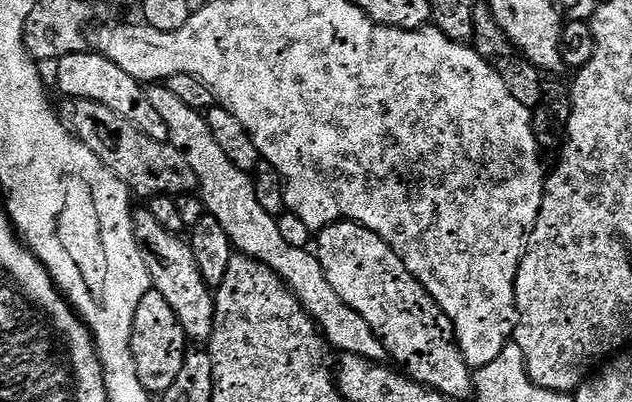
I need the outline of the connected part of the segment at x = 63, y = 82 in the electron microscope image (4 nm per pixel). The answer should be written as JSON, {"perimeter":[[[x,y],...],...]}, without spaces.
{"perimeter":[[[86,52],[58,58],[55,69],[57,69],[57,86],[65,98],[86,98],[95,104],[103,104],[111,108],[111,112],[135,124],[135,128],[147,132],[151,140],[169,141],[167,124],[163,124],[163,116],[159,116],[155,108],[151,108],[151,100],[147,100],[146,87],[131,76],[127,76],[127,72],[119,68],[119,64],[107,60],[99,53]]]}

